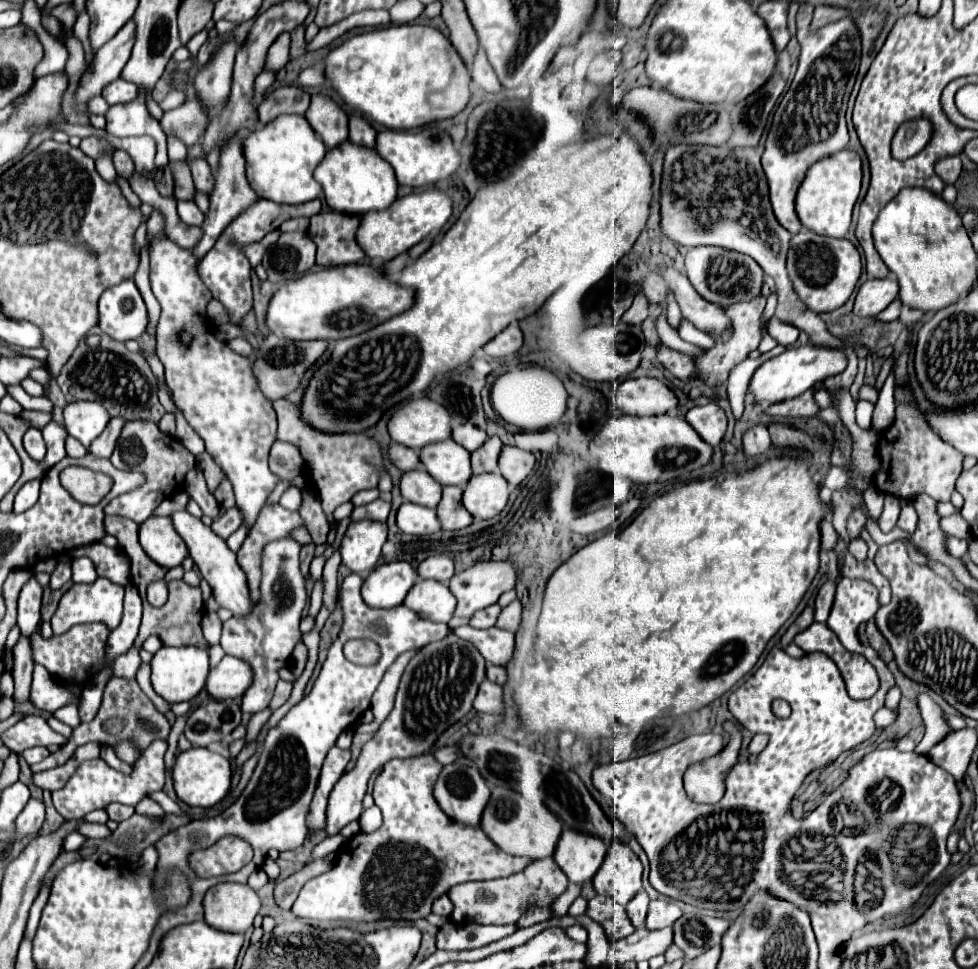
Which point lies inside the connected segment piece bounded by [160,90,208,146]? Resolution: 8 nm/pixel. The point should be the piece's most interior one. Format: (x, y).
(188, 121)

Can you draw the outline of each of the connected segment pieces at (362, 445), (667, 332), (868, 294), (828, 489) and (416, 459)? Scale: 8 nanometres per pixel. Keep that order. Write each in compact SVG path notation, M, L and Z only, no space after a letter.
M286 400L272 402L278 414L278 434L276 438L282 442L290 442L298 446L302 454L302 462L306 468L306 476L316 482L316 490L320 494L322 510L330 516L340 504L350 502L350 498L366 488L376 488L380 482L380 474L386 472L382 448L376 438L366 434L356 436L320 436L320 432L312 432L308 424L302 424L298 416L298 406Z
M662 312L658 318L656 318L656 332L658 332L658 338L662 344L678 350L678 352L684 352L688 356L694 356L696 352L696 346L684 342L678 334L676 334L676 328L668 324L668 318L666 318L666 312Z
M892 278L868 280L856 294L854 314L862 318L876 318L898 296L898 282Z
M832 466L826 474L826 480L824 480L824 485L820 489L820 498L824 501L829 502L833 492L836 490L852 490L852 486L848 484L848 474L846 470L838 468L838 466Z
M392 444L390 446L390 460L402 470L402 472L410 472L416 470L420 466L420 456L416 450L408 448L408 446L400 446L400 444Z

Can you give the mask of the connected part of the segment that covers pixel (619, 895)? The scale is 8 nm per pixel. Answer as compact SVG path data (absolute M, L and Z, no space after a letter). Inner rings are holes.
M620 840L612 842L600 870L602 876L606 872L614 890L614 898L622 906L626 906L642 890L642 862L630 850L630 846L622 844Z

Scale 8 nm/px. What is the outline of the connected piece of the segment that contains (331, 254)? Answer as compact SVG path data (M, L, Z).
M320 212L312 216L308 236L312 236L318 246L316 264L340 266L362 260L364 252L356 242L358 226L358 216L344 216L340 212Z

